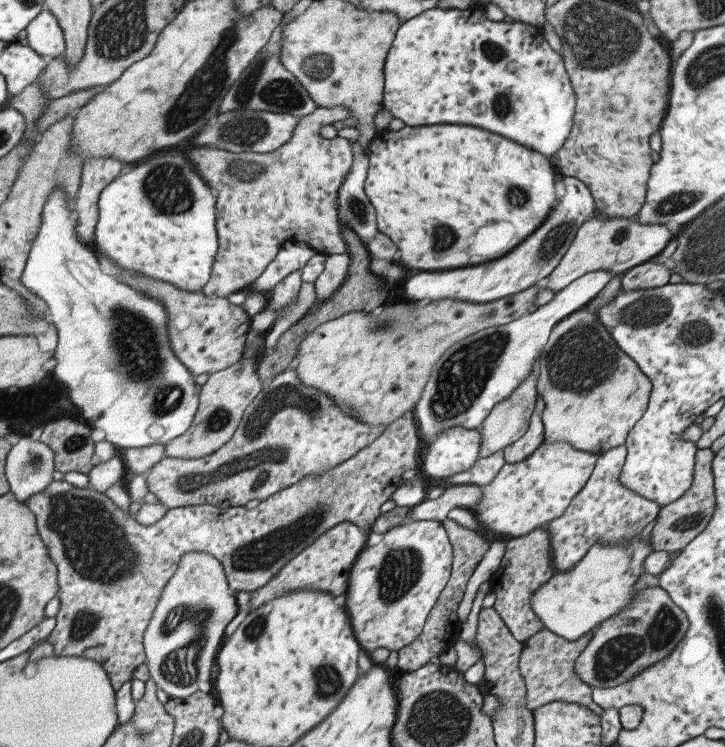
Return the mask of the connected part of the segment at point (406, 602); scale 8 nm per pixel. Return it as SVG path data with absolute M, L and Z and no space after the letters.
M437 520L405 522L385 532L378 544L365 547L349 574L344 605L364 650L369 654L376 648L398 651L416 640L449 581L452 564L453 546Z

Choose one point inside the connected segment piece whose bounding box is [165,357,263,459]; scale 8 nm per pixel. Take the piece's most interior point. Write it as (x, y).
(225, 396)

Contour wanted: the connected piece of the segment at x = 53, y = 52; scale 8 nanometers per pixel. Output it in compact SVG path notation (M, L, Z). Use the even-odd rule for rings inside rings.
M46 8L25 28L28 46L48 58L58 58L65 52L65 36L57 18Z

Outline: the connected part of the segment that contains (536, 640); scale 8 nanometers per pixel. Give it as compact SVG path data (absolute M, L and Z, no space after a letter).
M544 627L523 642L519 669L527 686L526 704L531 711L552 701L564 701L584 705L594 714L602 716L603 708L593 701L592 686L586 684L575 671L576 659L592 640L594 633L595 629L578 640L567 641Z

